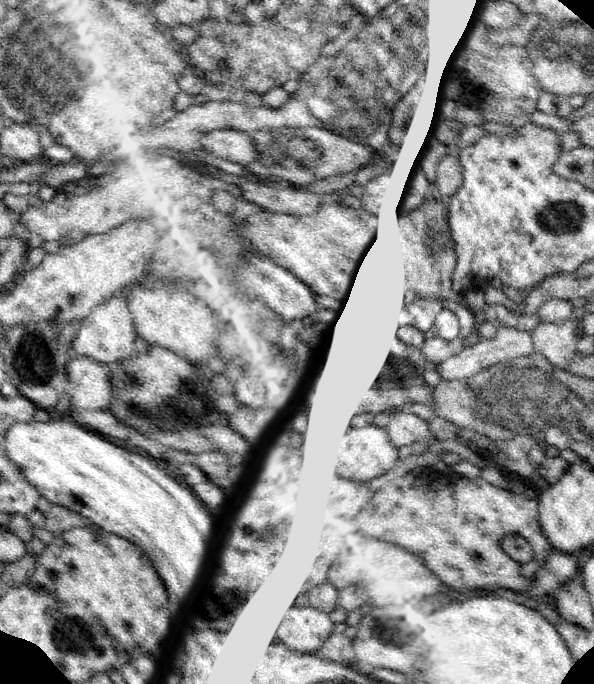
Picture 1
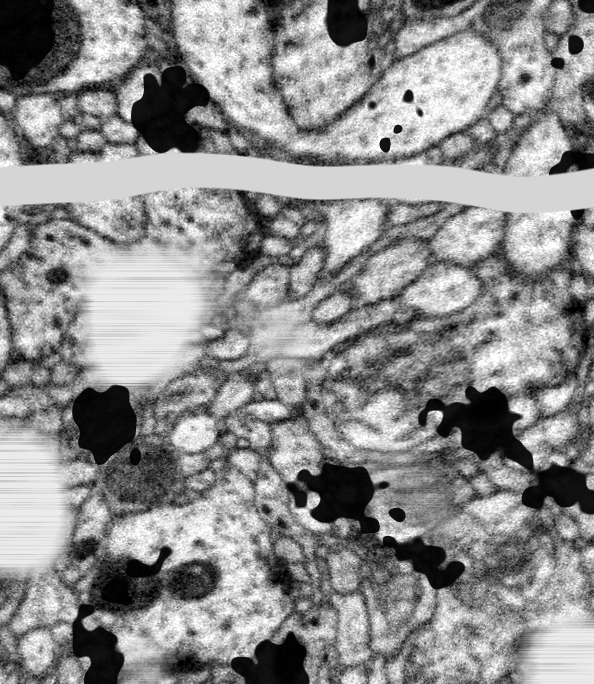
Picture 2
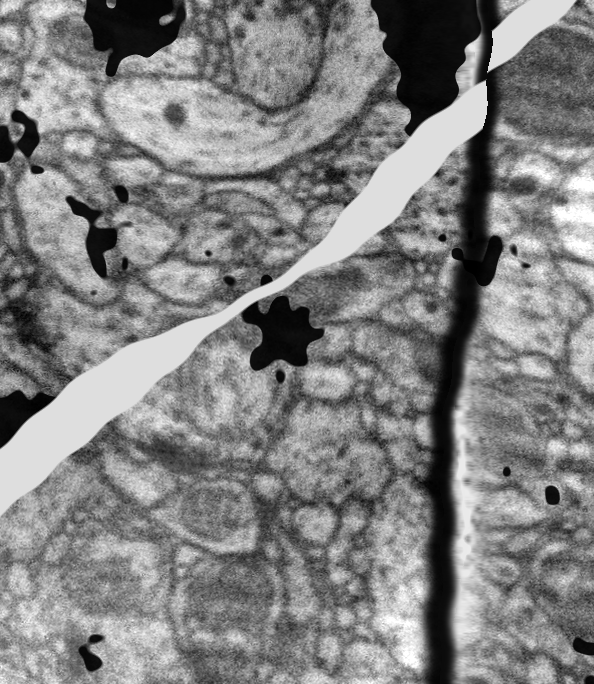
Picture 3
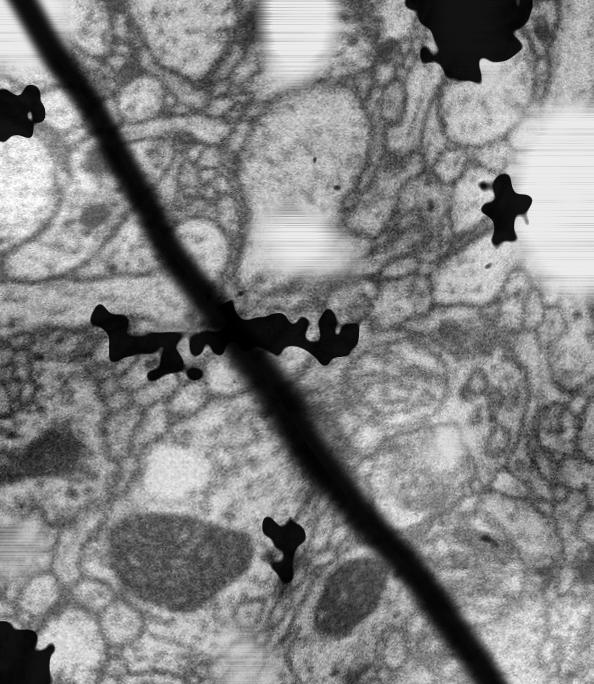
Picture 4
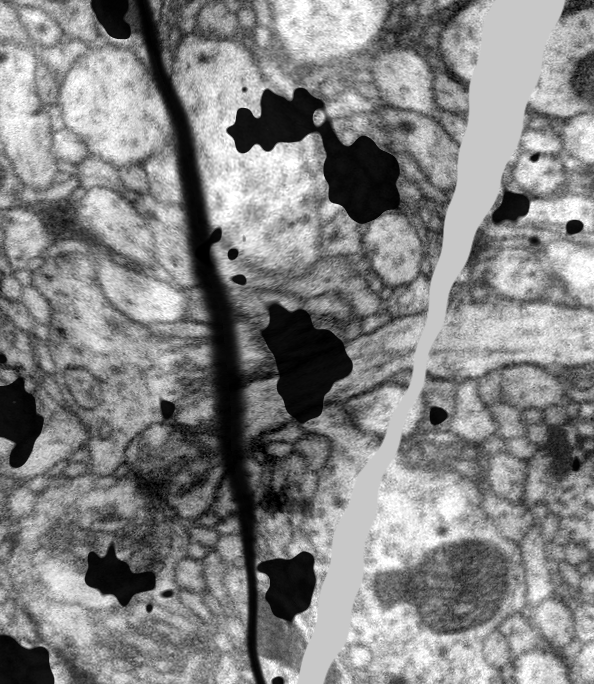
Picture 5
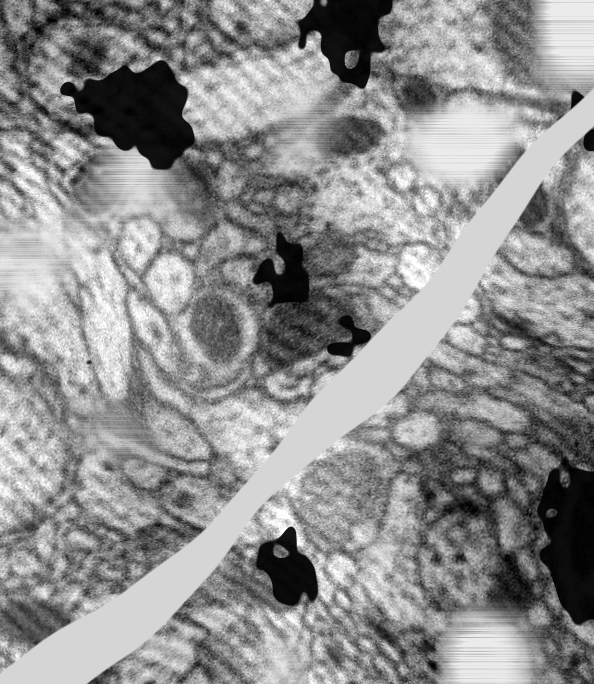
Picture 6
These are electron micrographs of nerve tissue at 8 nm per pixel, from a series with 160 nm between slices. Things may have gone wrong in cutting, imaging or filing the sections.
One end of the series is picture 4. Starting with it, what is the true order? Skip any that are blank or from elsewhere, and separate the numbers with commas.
4, 5, 2, 3, 1, 6

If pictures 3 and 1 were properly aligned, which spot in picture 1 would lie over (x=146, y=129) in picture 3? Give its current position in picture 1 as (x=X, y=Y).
(x=25, y=432)

